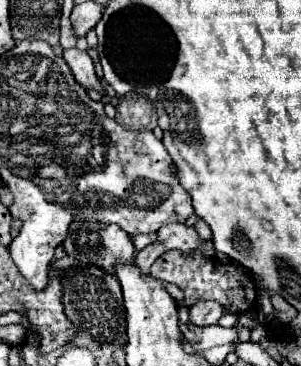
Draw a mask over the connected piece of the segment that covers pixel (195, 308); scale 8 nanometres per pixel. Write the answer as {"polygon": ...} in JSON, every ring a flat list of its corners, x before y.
{"polygon":[[200,301,190,307,190,323,198,327,214,325,222,317,224,309,216,301]]}

